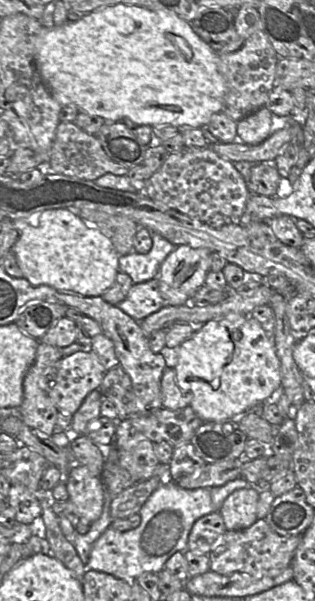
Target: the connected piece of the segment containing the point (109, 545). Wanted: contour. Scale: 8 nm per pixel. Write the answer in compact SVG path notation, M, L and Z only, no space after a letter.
M174 481L160 484L148 497L140 511L141 523L138 527L127 531L118 531L111 526L94 542L86 570L96 570L111 574L127 582L135 582L145 572L157 574L164 569L166 561L177 551L187 551L188 536L193 524L200 517L214 512L209 488L185 489Z

